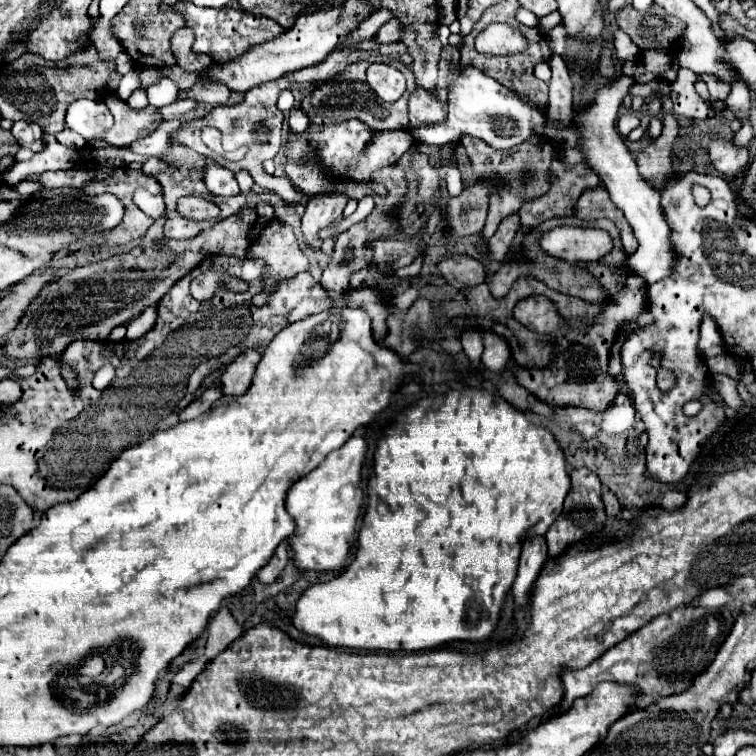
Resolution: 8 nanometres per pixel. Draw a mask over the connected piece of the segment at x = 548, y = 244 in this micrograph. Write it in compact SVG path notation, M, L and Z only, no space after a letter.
M555 227L541 237L541 249L571 263L593 263L611 251L611 237L603 229Z

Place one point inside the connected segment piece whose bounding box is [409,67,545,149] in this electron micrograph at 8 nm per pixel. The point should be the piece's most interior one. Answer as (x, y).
(489, 111)

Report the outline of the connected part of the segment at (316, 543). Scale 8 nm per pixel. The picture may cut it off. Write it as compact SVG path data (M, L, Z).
M353 435L345 447L331 451L325 461L301 477L287 493L285 507L295 519L297 529L289 537L295 549L295 565L311 571L339 571L351 559L355 525L363 505L361 467L367 453L367 439Z

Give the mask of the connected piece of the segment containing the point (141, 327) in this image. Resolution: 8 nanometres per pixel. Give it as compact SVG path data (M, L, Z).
M147 307L137 319L129 321L129 325L127 325L127 329L129 329L127 331L127 339L139 339L141 335L145 335L153 327L155 317L157 317L155 307Z

